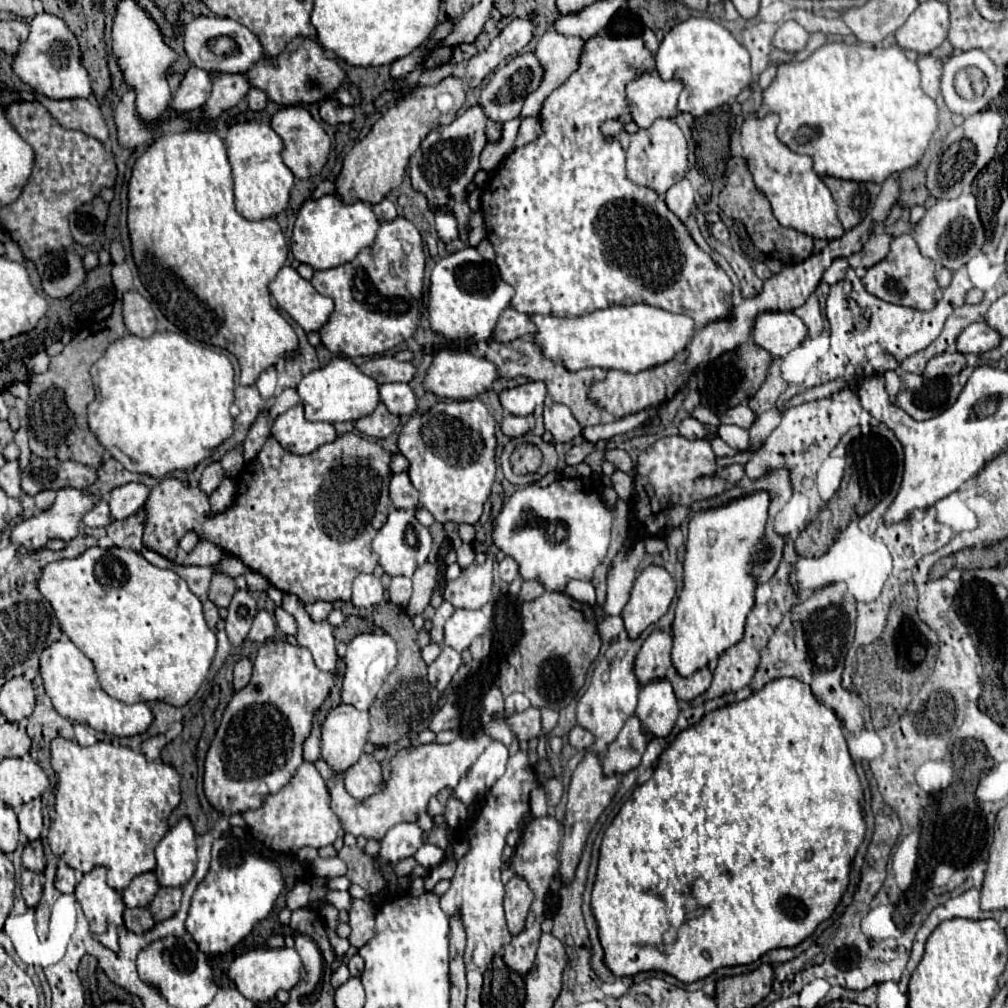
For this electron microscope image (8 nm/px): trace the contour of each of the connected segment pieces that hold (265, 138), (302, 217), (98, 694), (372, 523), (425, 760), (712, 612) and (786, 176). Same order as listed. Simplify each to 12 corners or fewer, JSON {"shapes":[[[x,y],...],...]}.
{"shapes":[[[237,120],[225,144],[237,212],[285,210],[293,172],[283,140],[261,120]],[[305,198],[291,252],[315,270],[351,262],[379,220],[367,202]],[[69,638],[41,652],[41,678],[67,720],[115,736],[141,734],[149,704],[97,686]],[[269,438],[211,512],[153,486],[143,546],[193,530],[281,592],[347,602],[377,566],[391,456]],[[483,730],[403,748],[385,792],[355,800],[327,782],[343,830],[381,840],[417,822],[493,742]],[[771,494],[689,520],[673,664],[743,638]],[[749,116],[741,156],[781,226],[835,240],[845,230],[811,156]]]}

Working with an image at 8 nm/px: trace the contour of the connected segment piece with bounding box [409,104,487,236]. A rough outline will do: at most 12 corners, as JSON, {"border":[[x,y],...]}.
{"border":[[475,104],[433,128],[411,184],[471,230],[465,186],[479,170],[487,116]]}

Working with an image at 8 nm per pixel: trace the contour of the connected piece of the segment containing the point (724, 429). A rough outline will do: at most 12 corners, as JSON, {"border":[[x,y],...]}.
{"border":[[719,426],[719,436],[735,450],[749,446],[749,432]]}

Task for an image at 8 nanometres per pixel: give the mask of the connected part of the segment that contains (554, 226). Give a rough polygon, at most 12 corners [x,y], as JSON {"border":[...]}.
{"border":[[585,40],[543,134],[481,192],[525,314],[649,304],[695,328],[733,284],[601,124],[655,72]]}

